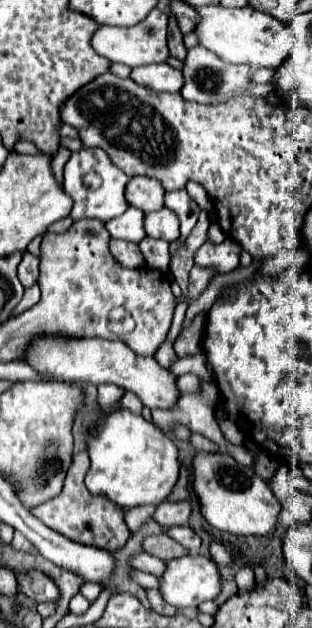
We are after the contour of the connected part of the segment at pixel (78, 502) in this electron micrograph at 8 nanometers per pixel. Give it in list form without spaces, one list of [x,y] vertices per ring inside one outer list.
[[[82,451],[80,455],[74,457],[74,461],[66,473],[62,493],[58,497],[34,507],[32,513],[36,517],[40,517],[40,521],[44,521],[44,525],[48,525],[50,529],[56,529],[58,533],[62,533],[64,537],[68,537],[76,543],[94,545],[104,551],[116,551],[116,547],[124,547],[126,539],[130,537],[130,529],[124,521],[124,511],[118,505],[112,505],[110,501],[100,501],[100,497],[92,497],[84,489],[84,473],[86,471],[88,471],[88,457],[86,457],[86,451]]]

